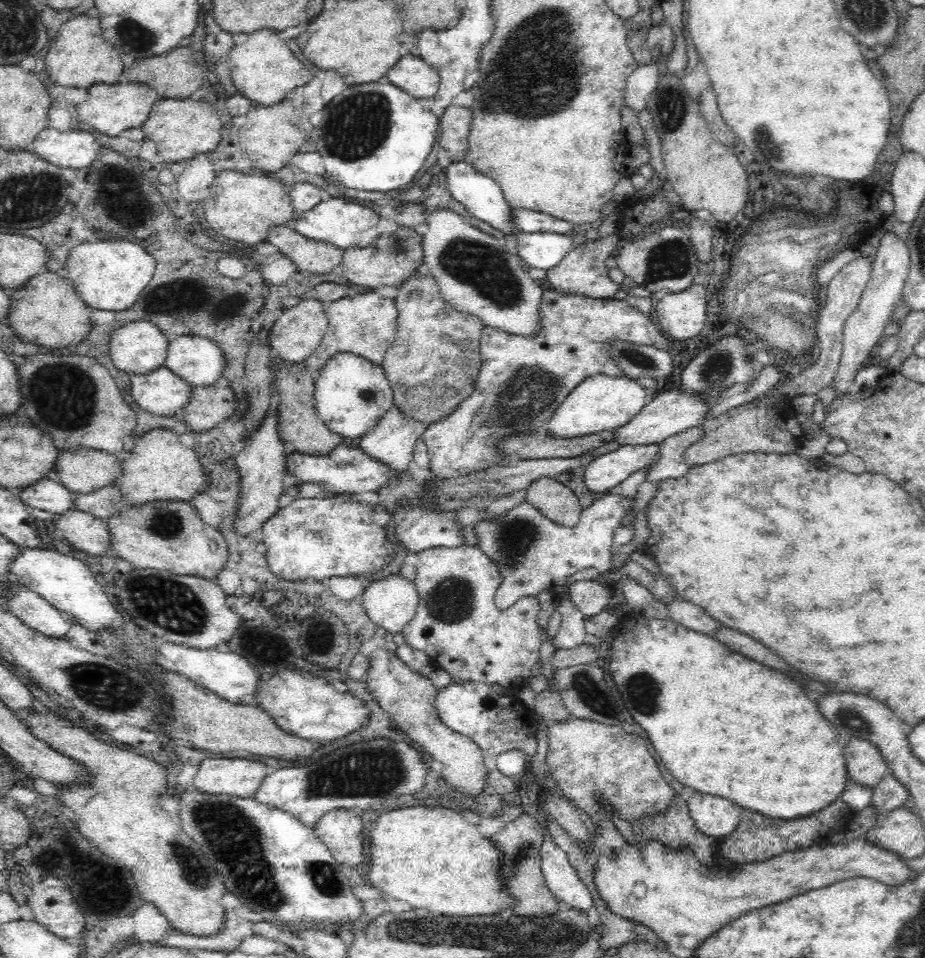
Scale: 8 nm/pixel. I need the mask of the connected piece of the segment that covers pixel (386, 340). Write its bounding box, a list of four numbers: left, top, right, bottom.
[303,290,398,373]

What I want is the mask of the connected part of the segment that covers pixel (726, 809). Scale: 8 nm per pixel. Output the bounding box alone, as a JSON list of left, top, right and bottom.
[686,793,744,837]

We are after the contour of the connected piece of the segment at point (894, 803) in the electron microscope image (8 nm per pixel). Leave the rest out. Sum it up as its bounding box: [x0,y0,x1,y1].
[870,772,908,818]

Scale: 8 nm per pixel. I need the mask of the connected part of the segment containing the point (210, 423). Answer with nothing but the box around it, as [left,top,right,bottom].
[183,382,236,433]

